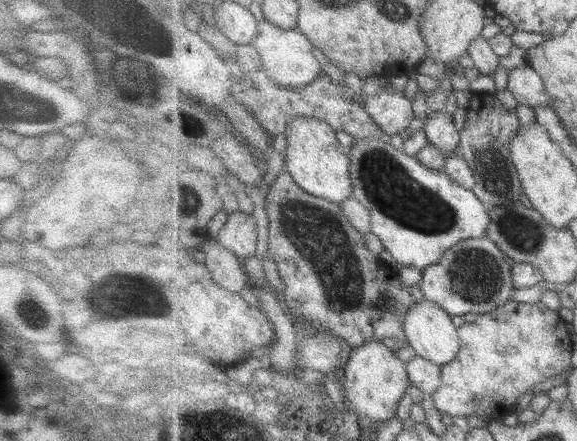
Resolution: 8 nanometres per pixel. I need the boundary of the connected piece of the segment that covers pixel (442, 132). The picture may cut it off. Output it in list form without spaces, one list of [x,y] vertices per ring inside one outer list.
[[[445,111],[431,113],[430,119],[425,123],[430,143],[448,158],[456,155],[460,148],[462,132],[459,132],[453,116]]]

